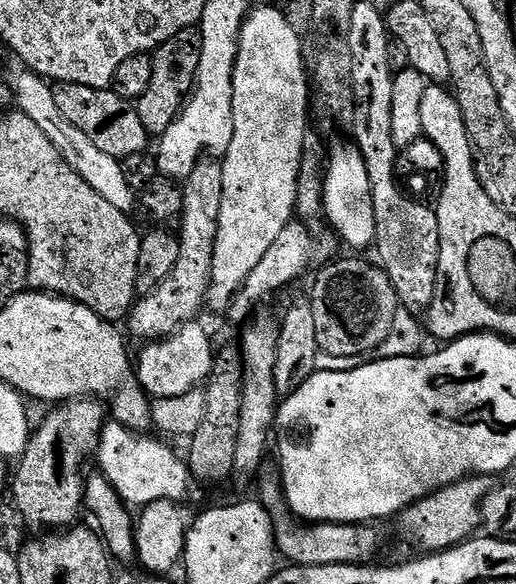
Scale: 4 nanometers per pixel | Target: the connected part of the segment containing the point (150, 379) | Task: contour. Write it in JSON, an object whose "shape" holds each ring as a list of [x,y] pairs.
{"shape":[[[188,323],[182,325],[177,333],[171,334],[166,339],[156,339],[142,346],[139,357],[137,353],[137,376],[143,390],[147,392],[148,397],[154,399],[157,397],[180,397],[189,392],[190,389],[198,389],[206,382],[211,373],[211,368],[215,362],[216,350],[213,344],[203,332],[198,323]]]}

